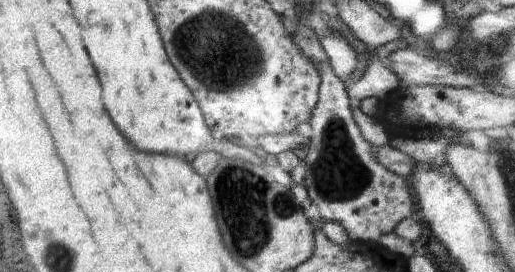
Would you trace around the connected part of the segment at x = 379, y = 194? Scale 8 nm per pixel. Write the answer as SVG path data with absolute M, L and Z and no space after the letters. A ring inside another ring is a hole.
M307 24L297 26L292 37L292 42L301 53L314 63L321 78L318 102L310 117L313 134L301 153L309 168L303 183L308 197L317 204L323 219L327 222L339 221L343 225L350 241L379 242L382 235L393 232L397 224L413 211L408 179L385 169L377 161L371 144L361 135L351 114L350 99L344 83L333 71L321 45L321 37Z

